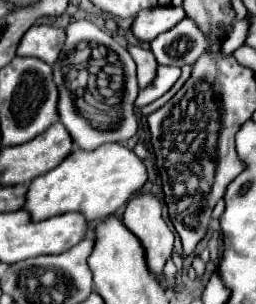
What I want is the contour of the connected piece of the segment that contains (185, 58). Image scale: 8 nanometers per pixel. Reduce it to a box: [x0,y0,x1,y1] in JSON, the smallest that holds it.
[151,17,211,65]

